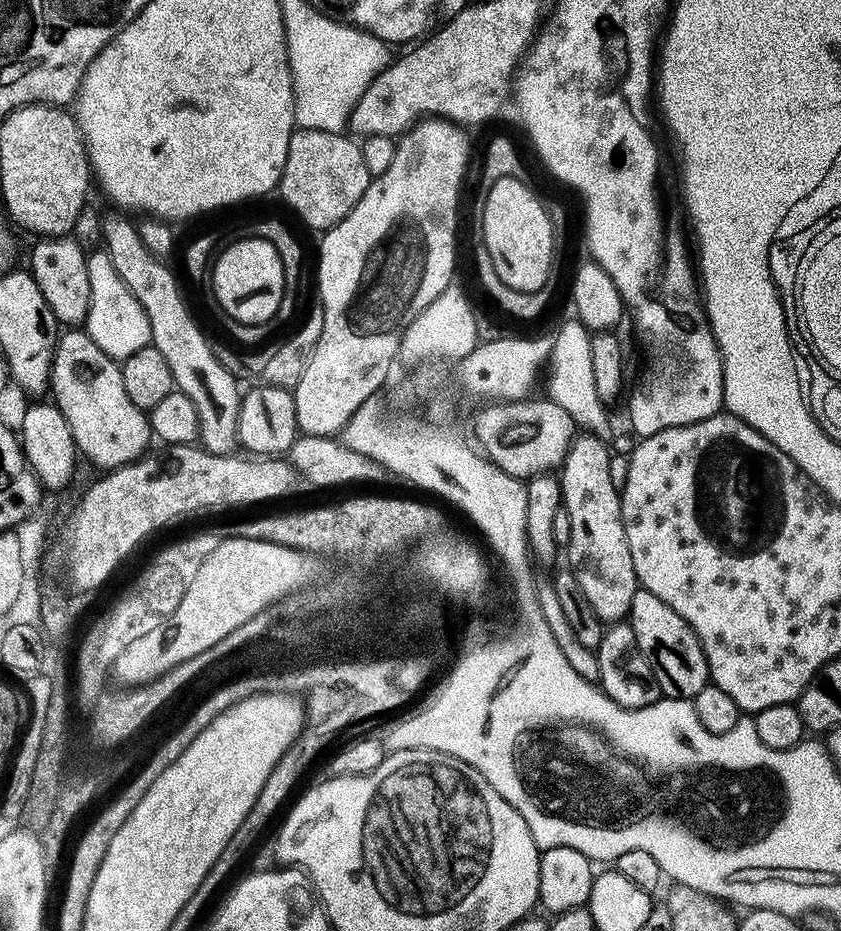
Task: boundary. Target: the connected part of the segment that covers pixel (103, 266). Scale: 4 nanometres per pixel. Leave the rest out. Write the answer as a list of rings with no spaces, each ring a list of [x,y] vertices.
[[[96,250],[88,256],[88,277],[90,278],[90,306],[86,321],[88,337],[111,360],[117,362],[123,362],[130,358],[130,354],[149,347],[152,342],[152,331],[144,307],[137,302],[136,295],[120,281],[118,270],[114,270],[107,251]]]

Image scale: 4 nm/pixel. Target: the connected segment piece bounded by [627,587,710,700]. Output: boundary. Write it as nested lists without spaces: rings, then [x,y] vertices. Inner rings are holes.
[[[637,587],[634,602],[627,614],[637,639],[637,646],[649,663],[654,678],[665,697],[674,700],[692,700],[710,683],[706,654],[690,626],[681,616],[674,614],[662,598],[654,598],[642,587]]]

